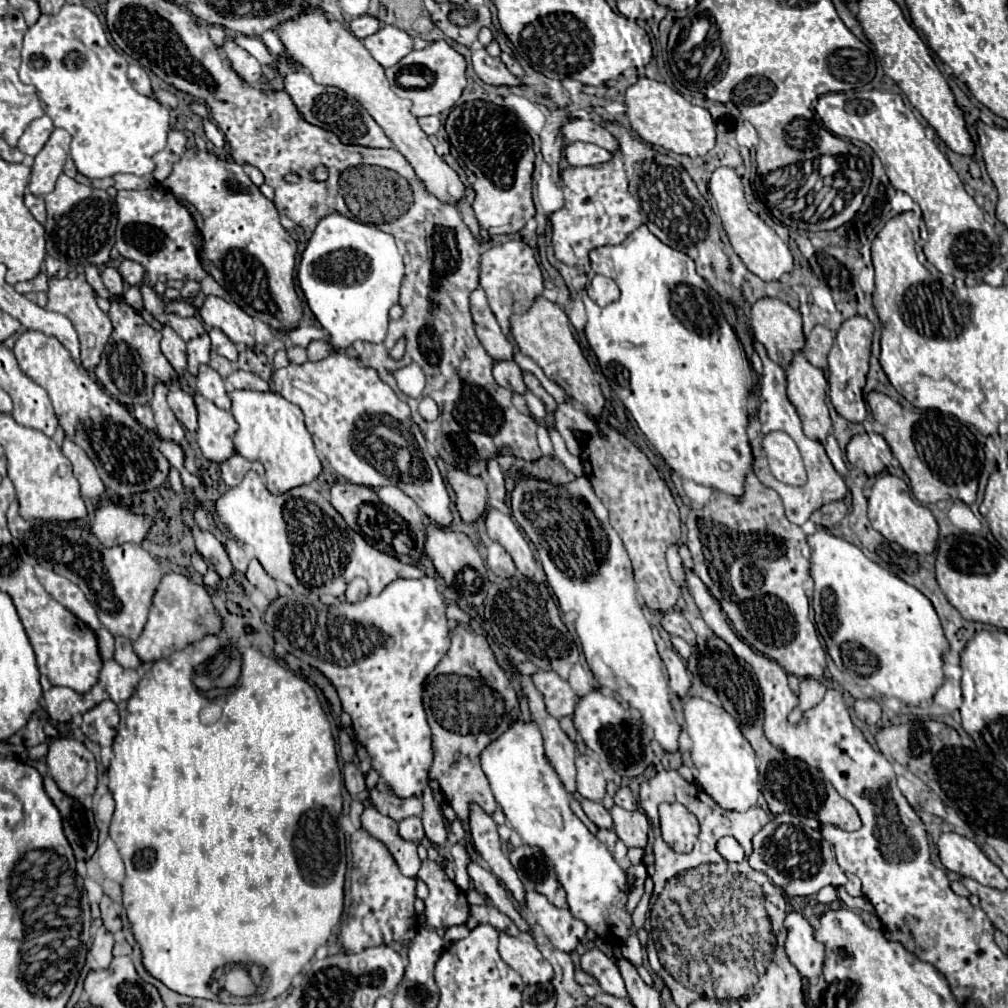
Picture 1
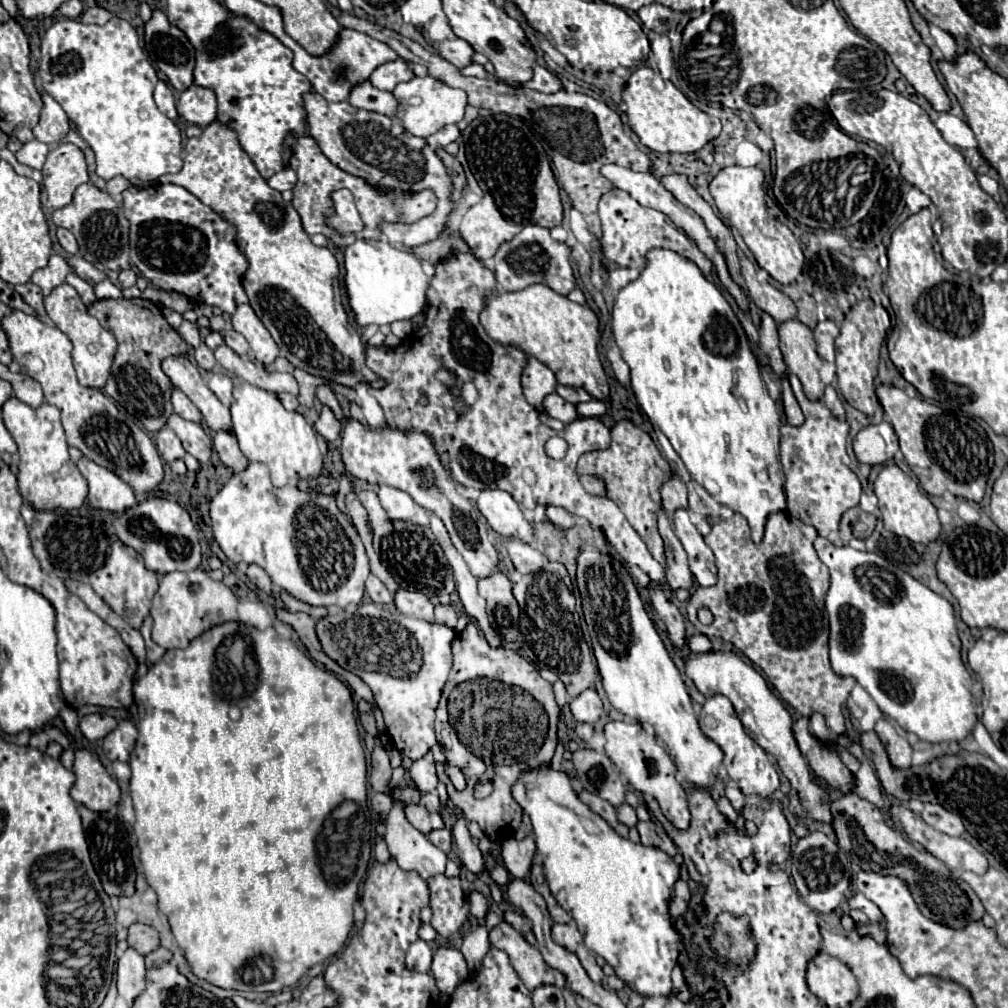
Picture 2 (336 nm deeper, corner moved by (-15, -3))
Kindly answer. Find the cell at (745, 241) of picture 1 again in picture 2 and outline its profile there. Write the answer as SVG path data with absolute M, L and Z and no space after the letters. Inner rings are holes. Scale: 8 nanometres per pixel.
M724 167L718 171L718 175L710 183L710 195L720 211L720 217L724 223L734 227L746 245L750 247L754 259L762 269L770 273L772 279L776 279L782 285L790 285L796 281L796 277L802 273L804 267L804 255L801 244L792 235L792 231L768 215L766 209L766 191L764 191L764 171L760 167Z

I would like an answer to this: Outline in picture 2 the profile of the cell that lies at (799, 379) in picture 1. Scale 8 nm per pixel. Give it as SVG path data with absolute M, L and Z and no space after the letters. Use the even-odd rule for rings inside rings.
M788 319L778 323L778 335L780 335L780 351L784 355L784 361L790 369L790 373L794 373L804 387L804 393L808 395L808 399L820 399L824 393L824 383L820 381L820 367L822 367L822 359L816 353L816 341L812 339L812 329L806 327L802 321L798 319Z

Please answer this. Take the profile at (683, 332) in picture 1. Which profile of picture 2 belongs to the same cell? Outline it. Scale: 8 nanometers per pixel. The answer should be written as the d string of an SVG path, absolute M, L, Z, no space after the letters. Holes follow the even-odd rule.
M652 249L648 253L648 265L646 269L640 273L638 279L634 279L632 283L628 283L624 289L620 289L616 301L614 301L614 309L612 309L612 333L614 333L614 341L620 347L622 359L628 363L630 367L630 377L632 377L632 389L636 393L636 399L640 403L640 407L644 409L644 413L648 415L648 419L652 421L654 427L658 427L668 441L672 443L674 451L680 455L680 459L684 461L686 469L690 471L692 479L696 483L700 483L718 503L730 507L732 511L740 513L746 517L750 529L752 529L752 541L760 543L764 537L764 525L768 515L772 513L780 513L786 509L786 495L784 495L784 473L782 473L782 465L780 465L780 413L778 407L774 403L774 399L768 395L766 383L760 377L760 369L758 369L758 361L750 351L746 333L738 321L738 317L734 315L734 311L730 309L728 301L722 297L722 293L716 289L714 283L706 281L704 275L700 273L700 269L688 261L682 259L678 253L668 251L668 249Z

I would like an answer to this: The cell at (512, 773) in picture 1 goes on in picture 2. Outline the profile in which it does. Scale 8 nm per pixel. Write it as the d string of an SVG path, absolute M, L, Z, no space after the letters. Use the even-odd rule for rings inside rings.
M550 767L526 771L512 787L512 795L532 819L536 847L544 859L544 875L550 891L558 905L576 921L576 927L584 937L584 945L600 955L614 969L614 975L636 995L670 995L670 973L678 963L678 955L684 953L684 939L670 921L670 899L674 883L680 877L680 867L674 859L656 847L644 847L620 837L600 815L590 811L590 807L578 799L570 785L570 777L562 771L554 771Z

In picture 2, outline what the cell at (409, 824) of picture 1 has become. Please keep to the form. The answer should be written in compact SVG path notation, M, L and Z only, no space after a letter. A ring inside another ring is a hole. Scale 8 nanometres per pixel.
M438 829L438 831L432 831L432 833L428 833L428 837L430 837L430 841L432 841L438 849L442 849L444 853L450 853L452 835L450 835L450 831L448 831L448 829Z

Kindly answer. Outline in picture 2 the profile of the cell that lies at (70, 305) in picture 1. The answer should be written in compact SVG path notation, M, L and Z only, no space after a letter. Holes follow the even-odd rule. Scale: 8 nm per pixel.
M68 283L56 287L48 297L44 297L44 307L48 317L54 321L54 325L72 341L74 351L72 351L72 359L74 359L74 367L78 373L78 381L84 387L92 387L92 389L102 389L106 385L106 379L110 375L110 365L114 361L114 353L116 353L116 339L110 331L106 331L96 317L90 317L86 305L82 303L80 295L76 293L74 287L70 287Z

